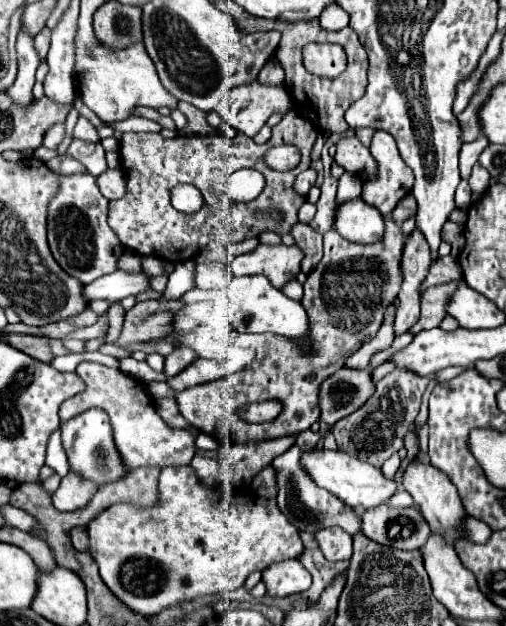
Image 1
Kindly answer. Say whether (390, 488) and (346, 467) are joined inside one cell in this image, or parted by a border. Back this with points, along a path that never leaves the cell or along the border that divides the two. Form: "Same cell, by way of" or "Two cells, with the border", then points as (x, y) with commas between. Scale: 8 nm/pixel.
Same cell, by way of (368, 481)

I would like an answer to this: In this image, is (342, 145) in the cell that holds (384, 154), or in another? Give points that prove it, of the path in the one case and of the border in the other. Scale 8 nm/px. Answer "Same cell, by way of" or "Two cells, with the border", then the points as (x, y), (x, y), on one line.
Two cells, with the border (365, 179), (370, 180), (375, 178), (377, 171), (377, 163), (374, 157), (372, 157), (369, 147)

